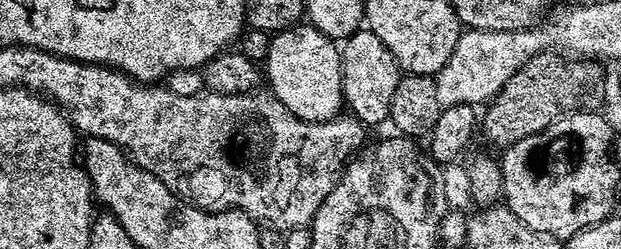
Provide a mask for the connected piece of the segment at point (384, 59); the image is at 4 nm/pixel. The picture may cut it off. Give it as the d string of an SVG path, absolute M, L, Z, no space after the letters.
M361 28L349 38L343 39L340 51L342 64L342 88L344 89L344 106L349 110L351 117L365 127L371 128L379 122L389 121L390 100L394 100L394 88L398 88L402 77L400 65L396 58L378 40L373 30Z

